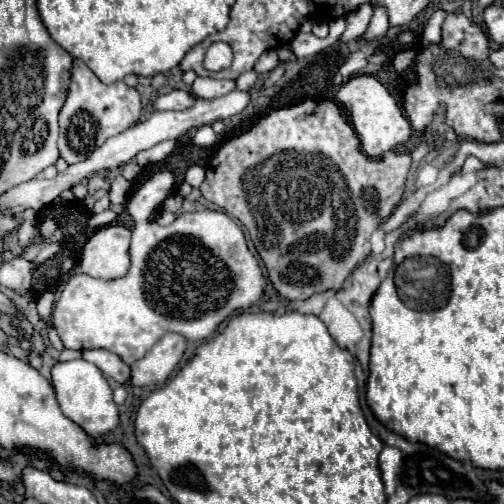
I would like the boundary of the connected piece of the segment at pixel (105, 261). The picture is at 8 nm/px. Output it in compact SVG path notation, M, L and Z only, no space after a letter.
M106 226L98 230L84 246L80 268L84 274L102 280L126 276L130 256L130 230L124 226Z

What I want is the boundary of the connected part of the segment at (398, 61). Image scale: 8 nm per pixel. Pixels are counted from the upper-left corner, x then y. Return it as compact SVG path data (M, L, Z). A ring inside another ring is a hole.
M404 50L404 52L396 54L396 58L394 58L394 68L396 68L398 72L410 72L410 70L414 70L414 56L416 56L414 50Z

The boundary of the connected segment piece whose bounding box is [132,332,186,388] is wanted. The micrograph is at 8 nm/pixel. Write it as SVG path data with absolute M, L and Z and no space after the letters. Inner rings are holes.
M166 334L144 358L132 364L132 384L140 388L162 386L178 366L184 350L186 340L180 334Z

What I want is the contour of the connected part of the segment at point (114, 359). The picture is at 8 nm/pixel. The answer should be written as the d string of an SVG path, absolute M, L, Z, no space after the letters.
M84 350L82 358L96 364L96 368L100 368L106 378L114 378L120 384L130 380L130 366L108 350Z

